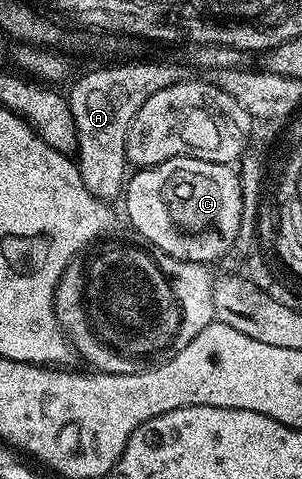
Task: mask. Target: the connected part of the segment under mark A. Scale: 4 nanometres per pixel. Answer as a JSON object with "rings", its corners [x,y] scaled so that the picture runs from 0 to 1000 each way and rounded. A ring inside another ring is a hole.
{"rings":[[[391,132],[381,140],[325,140],[315,148],[298,148],[288,157],[272,157],[225,188],[225,205],[232,209],[232,225],[238,228],[238,246],[252,253],[252,286],[258,288],[258,311],[252,317],[252,338],[258,359],[278,378],[278,395],[291,395],[291,403],[305,403],[315,415],[341,420],[377,420],[377,413],[407,405],[417,376],[424,372],[424,355],[417,357],[417,315],[424,324],[424,301],[437,290],[437,267],[444,251],[454,248],[464,236],[464,219],[477,219],[477,211],[490,211],[490,203],[503,203],[503,194],[517,194],[530,186],[556,186],[586,173],[613,173],[632,163],[626,138],[599,140],[589,132]]]}

